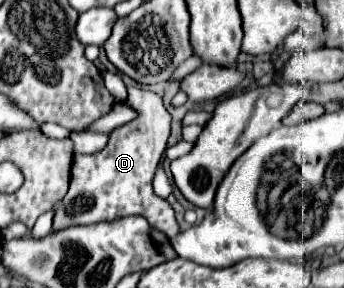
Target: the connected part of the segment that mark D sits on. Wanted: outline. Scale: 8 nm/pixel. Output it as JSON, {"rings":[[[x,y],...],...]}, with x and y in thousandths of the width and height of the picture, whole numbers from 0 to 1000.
{"rings":[[[407,302],[372,309],[372,365],[407,385],[407,406],[331,448],[314,469],[314,503],[267,538],[221,538],[209,566],[209,628],[186,691],[163,712],[157,802],[203,781],[256,781],[326,767],[366,747],[419,753],[448,795],[488,823],[523,809],[506,726],[442,663],[442,615],[494,476],[494,392],[471,365],[465,330]]]}

